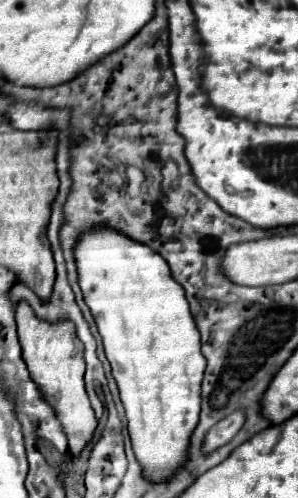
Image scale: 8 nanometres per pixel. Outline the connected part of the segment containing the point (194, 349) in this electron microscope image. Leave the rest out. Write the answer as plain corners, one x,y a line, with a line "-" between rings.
93,228
93,232
85,232
85,236
81,236
77,242
75,260
79,286
99,326
105,354
111,362
113,378
117,380
121,392
135,456
145,468
143,472
149,476
149,480
165,482
167,476
171,476
177,466
187,460
189,438
199,420
201,380
205,372
205,356
201,354
199,332
189,312
185,292
171,278
169,266
161,256
157,256
157,252
111,228

